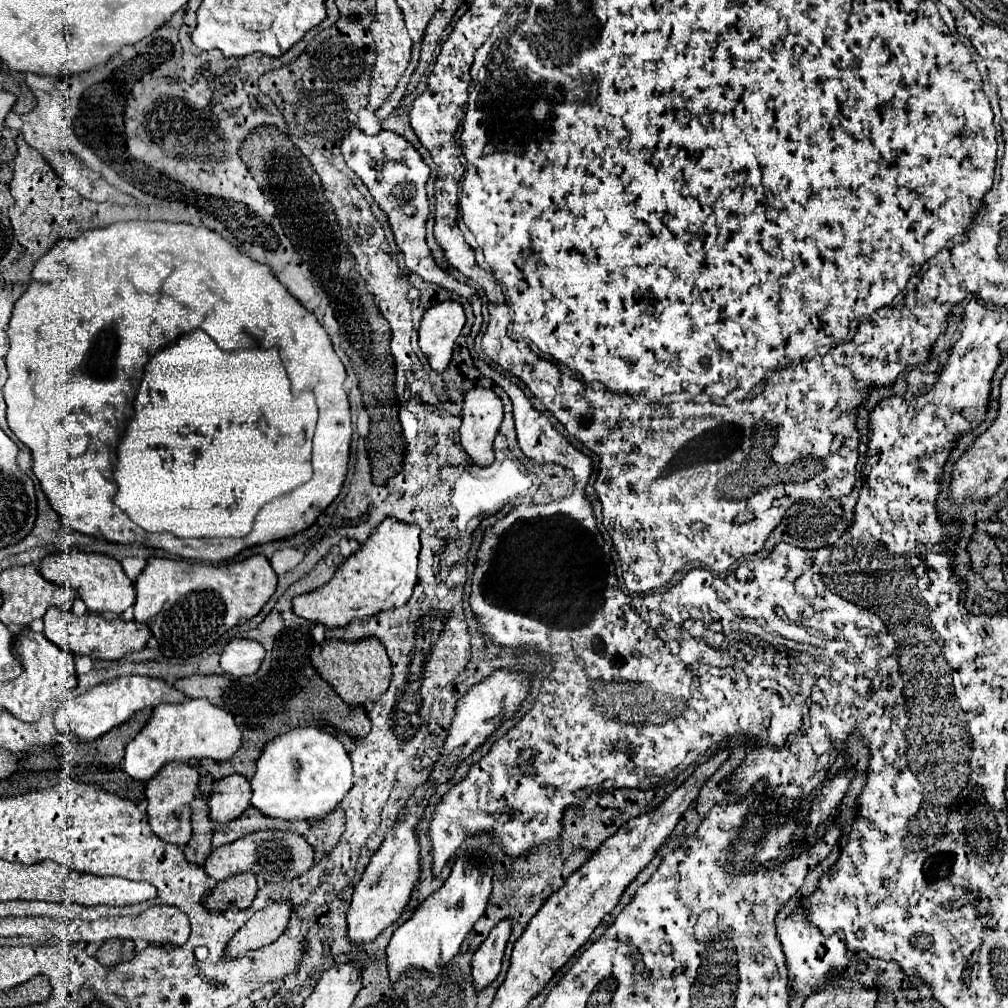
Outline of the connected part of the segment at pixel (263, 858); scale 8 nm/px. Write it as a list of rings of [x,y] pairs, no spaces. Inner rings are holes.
[[[260,830],[256,834],[248,834],[244,838],[238,838],[236,842],[230,842],[226,846],[220,846],[212,850],[208,856],[204,868],[206,874],[214,880],[224,880],[228,876],[252,870],[258,878],[264,880],[292,880],[306,872],[314,862],[314,850],[308,844],[306,838],[302,838],[296,832],[282,832],[282,830]]]

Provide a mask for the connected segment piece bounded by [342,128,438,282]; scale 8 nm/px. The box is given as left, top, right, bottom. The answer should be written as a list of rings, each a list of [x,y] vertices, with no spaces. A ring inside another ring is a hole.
[[[352,128],[342,142],[342,154],[350,170],[354,170],[368,192],[374,196],[376,204],[388,216],[394,240],[406,258],[410,272],[418,274],[426,282],[438,282],[434,272],[434,258],[426,246],[426,218],[428,218],[428,198],[426,198],[426,180],[430,168],[424,164],[420,152],[402,136],[382,130],[374,136],[364,134],[358,128]]]

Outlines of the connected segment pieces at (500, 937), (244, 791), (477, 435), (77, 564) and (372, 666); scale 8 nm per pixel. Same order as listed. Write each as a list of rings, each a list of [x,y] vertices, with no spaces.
[[[504,920],[494,926],[490,936],[476,950],[472,958],[472,988],[476,992],[484,990],[498,976],[508,936],[510,936],[510,922]]]
[[[232,774],[218,780],[210,794],[210,818],[224,824],[238,818],[250,806],[250,782],[242,774]]]
[[[472,388],[464,394],[460,440],[478,466],[494,462],[492,442],[502,424],[502,400],[488,388]]]
[[[72,550],[66,554],[50,554],[40,562],[40,574],[50,580],[68,586],[78,592],[90,612],[98,614],[122,614],[128,606],[134,604],[134,584],[126,576],[122,564],[106,554],[96,552],[80,552]]]
[[[370,636],[364,640],[356,640],[356,642],[344,642],[344,640],[326,640],[324,644],[316,644],[312,654],[312,666],[320,672],[320,676],[324,680],[328,680],[334,690],[338,692],[338,696],[354,706],[364,706],[366,702],[374,702],[380,698],[380,694],[388,688],[390,678],[392,678],[392,664],[388,658],[388,652],[384,648],[384,644]]]

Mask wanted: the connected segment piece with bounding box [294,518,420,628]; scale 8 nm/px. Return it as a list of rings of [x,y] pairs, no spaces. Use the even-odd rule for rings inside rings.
[[[384,518],[368,540],[342,564],[334,578],[316,590],[294,598],[294,612],[326,628],[346,626],[354,618],[368,618],[382,610],[398,608],[408,602],[416,582],[416,562],[420,552],[420,526],[396,518]]]

